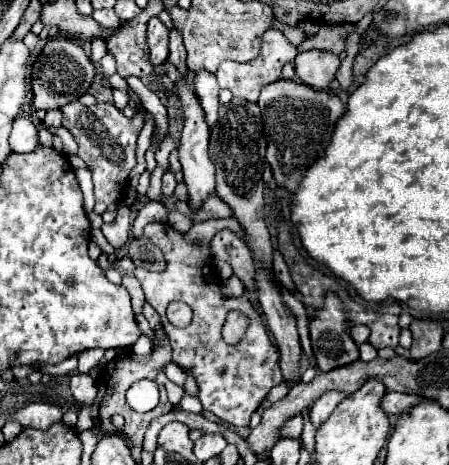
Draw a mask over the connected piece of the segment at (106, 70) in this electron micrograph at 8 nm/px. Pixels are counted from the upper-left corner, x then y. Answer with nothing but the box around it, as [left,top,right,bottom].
[101,53,115,83]

